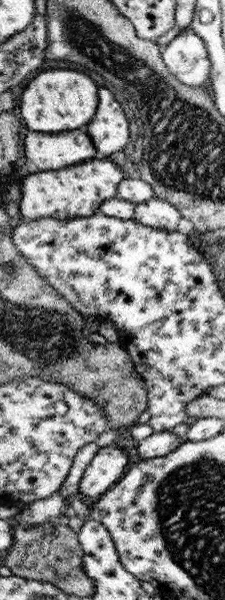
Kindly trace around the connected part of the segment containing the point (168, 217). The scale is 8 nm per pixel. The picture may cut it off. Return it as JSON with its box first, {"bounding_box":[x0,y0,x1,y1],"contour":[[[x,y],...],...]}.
{"bounding_box":[133,196,181,231],"contour":[[[153,196],[135,205],[133,219],[145,226],[175,231],[181,220],[181,213],[171,203]]]}

